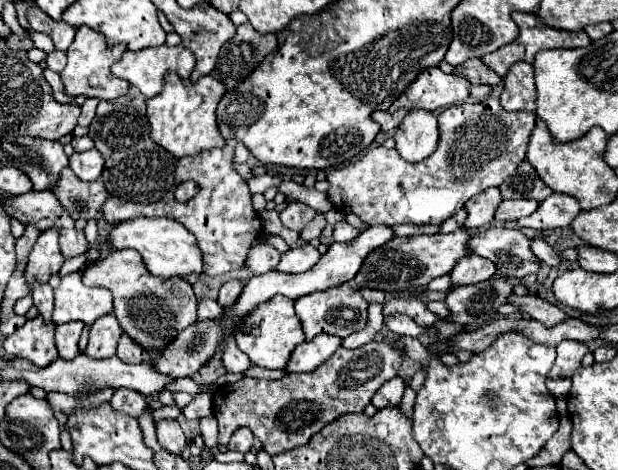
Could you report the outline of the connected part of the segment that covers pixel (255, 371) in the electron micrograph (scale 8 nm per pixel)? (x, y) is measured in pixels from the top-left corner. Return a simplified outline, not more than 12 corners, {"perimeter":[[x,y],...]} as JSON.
{"perimeter":[[248,368],[246,374],[278,380],[286,376],[286,370],[266,370],[266,368]]}

